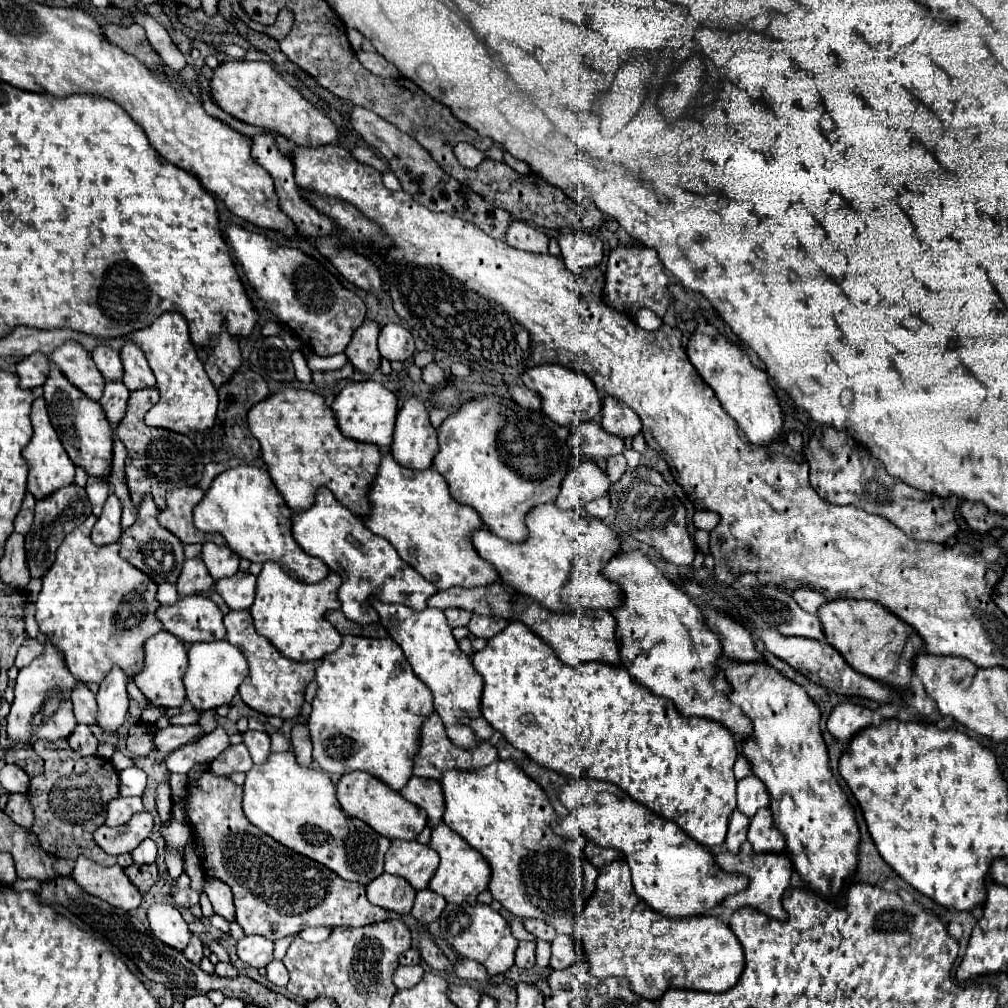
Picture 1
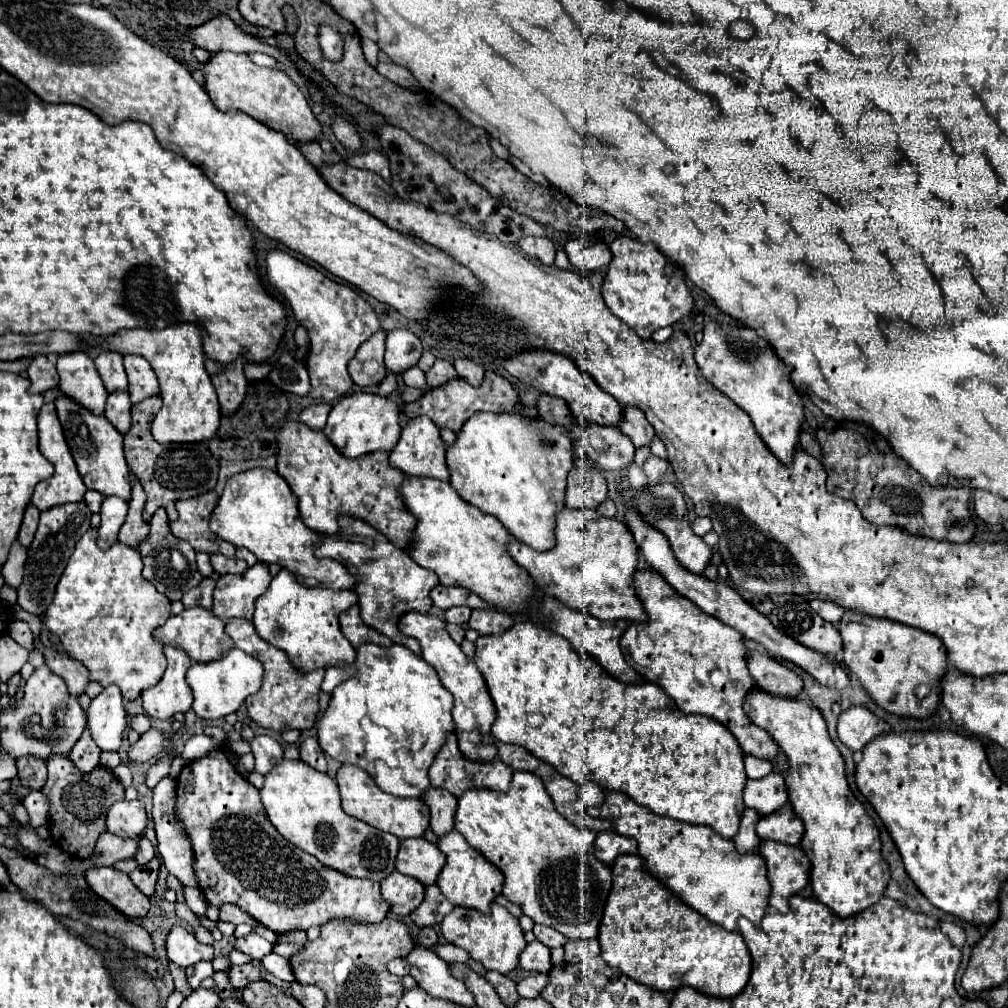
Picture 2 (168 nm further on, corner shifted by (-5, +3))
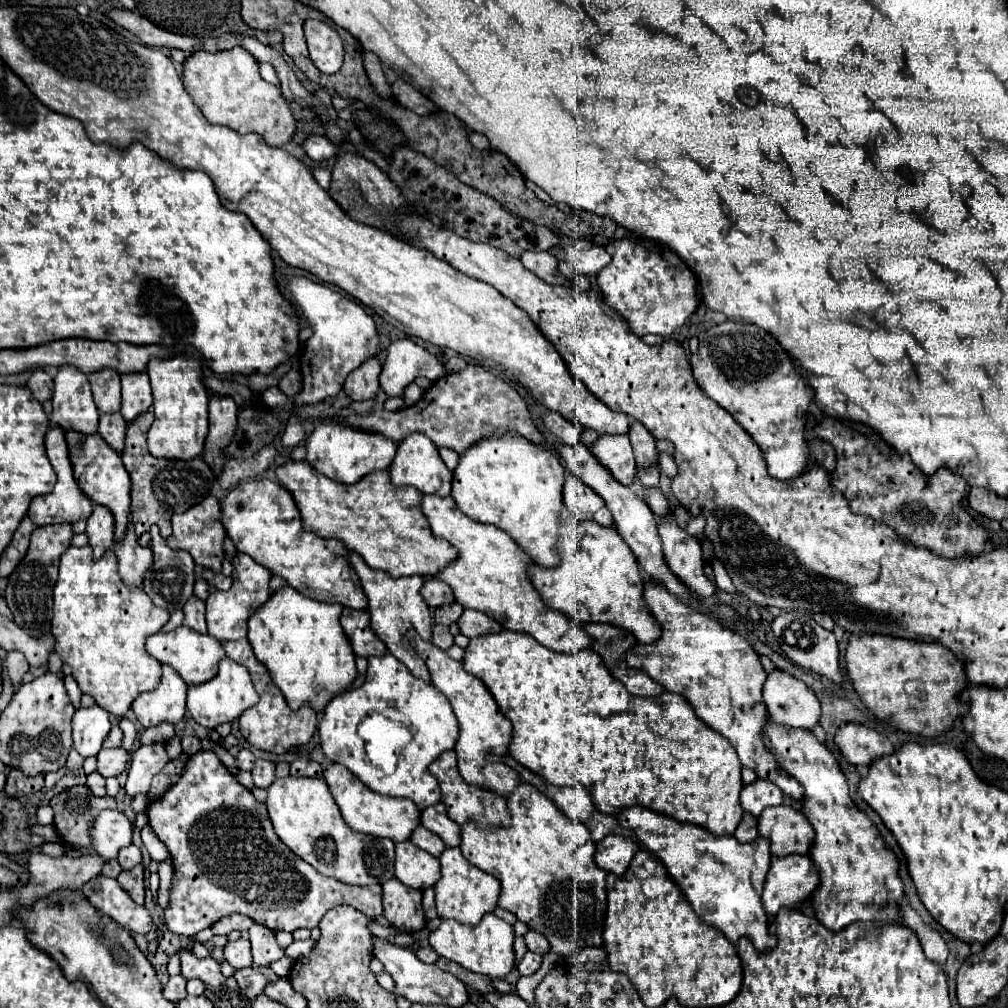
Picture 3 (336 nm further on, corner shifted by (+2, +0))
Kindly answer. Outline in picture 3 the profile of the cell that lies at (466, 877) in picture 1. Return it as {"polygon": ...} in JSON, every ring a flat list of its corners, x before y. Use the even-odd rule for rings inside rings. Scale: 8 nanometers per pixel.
{"polygon":[[447,847,441,857,441,879,433,885,437,911,441,919,457,919,467,925,477,925,481,917,495,909,499,897,499,883,493,875,487,875,479,867,473,867,463,855,459,847]]}

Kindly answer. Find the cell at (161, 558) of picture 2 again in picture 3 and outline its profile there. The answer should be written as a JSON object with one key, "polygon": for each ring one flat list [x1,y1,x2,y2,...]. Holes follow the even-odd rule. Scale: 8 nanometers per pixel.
{"polygon":[[153,525,151,527,151,551,153,551,153,565,149,567,149,571,145,573,145,579,143,579,143,591,151,597,151,601,161,607,161,609,167,609,167,611,177,611,177,609,183,609,185,601,193,595,193,583,195,583,195,577,193,577,193,557,187,553,187,551,173,551,165,539,161,537,159,533,159,527]]}

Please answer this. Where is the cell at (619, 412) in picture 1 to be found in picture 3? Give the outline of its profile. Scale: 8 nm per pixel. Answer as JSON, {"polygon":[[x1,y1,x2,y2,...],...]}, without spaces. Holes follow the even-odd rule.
{"polygon":[[637,421,631,423,629,427,629,439,631,439,631,445,633,445,633,453,635,453,635,461,637,461,637,467,643,469,643,467,651,467,651,465,657,465,657,449,655,449,655,439,653,435]]}

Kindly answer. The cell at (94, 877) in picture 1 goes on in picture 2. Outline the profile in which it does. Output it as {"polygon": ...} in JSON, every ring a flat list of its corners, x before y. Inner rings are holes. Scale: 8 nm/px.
{"polygon":[[104,866,92,868,84,874,88,886,108,904,118,908,128,918,142,918,150,910,150,898,144,896,128,878,128,874]]}

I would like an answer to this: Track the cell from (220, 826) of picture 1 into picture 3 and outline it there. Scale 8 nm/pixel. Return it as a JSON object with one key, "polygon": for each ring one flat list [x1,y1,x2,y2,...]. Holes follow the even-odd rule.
{"polygon":[[199,751,187,759,181,779,167,789,159,801,147,807,151,827,167,845,175,867,175,877,171,883,171,907,165,911,165,925,171,933,195,937,201,929,211,927,215,921,231,913,247,915,271,931,289,933,301,927,317,927,321,917,337,905,351,905,371,919,383,913,381,885,345,885,315,871,309,863,291,853,289,847,283,845,275,835,265,803,259,803,249,789,235,783,239,781,225,769,213,751]]}

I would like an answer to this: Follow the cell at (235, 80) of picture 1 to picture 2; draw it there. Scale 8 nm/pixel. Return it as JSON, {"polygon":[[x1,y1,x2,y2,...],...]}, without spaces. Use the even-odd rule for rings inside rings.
{"polygon":[[216,52,206,64,202,64,202,74,204,88,218,110,240,110,268,128,294,138,296,142,312,142,322,132,322,126,314,118,304,92,282,70,262,68,254,64,248,54]]}

